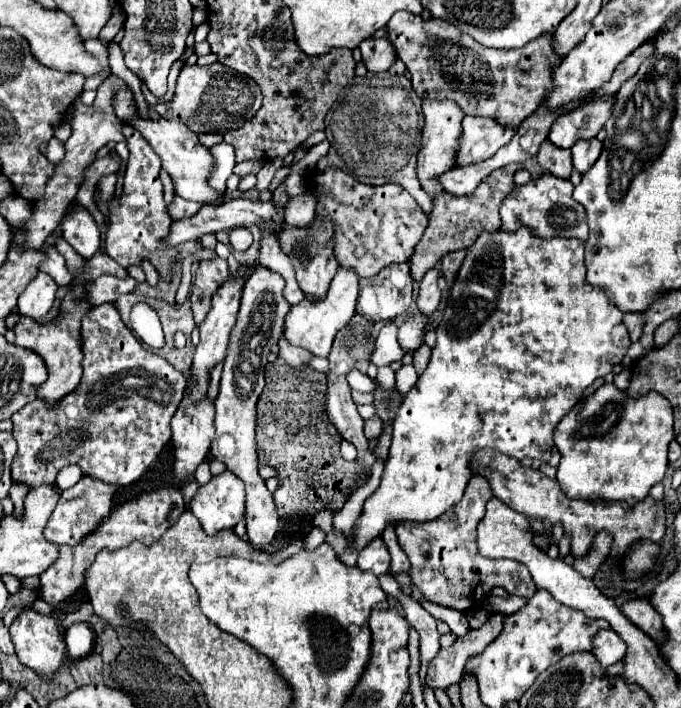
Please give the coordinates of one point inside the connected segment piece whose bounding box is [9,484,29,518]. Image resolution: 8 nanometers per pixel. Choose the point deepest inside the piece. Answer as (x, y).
(18, 493)

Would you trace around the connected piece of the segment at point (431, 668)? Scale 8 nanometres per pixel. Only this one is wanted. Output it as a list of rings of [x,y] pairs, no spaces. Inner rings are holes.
[[[501,612],[491,614],[481,628],[471,630],[467,636],[457,638],[453,646],[441,648],[427,666],[427,678],[425,678],[427,686],[433,690],[435,688],[445,690],[447,686],[459,682],[465,668],[465,660],[469,660],[473,652],[483,652],[483,648],[489,646],[489,642],[493,642],[499,636],[503,620],[505,614]]]

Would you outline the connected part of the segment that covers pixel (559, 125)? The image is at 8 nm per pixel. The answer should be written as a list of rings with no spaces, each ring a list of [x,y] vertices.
[[[597,98],[587,102],[579,110],[567,112],[559,120],[555,120],[549,132],[549,140],[559,148],[571,148],[577,140],[595,138],[611,114],[613,102],[615,98]]]

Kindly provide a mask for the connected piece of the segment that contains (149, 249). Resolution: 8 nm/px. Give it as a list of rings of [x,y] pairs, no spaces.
[[[129,124],[123,126],[123,136],[129,144],[129,160],[127,170],[123,176],[123,194],[121,198],[109,200],[111,222],[105,234],[105,252],[119,262],[123,268],[129,264],[139,264],[143,258],[149,258],[153,266],[163,272],[165,278],[171,276],[171,264],[177,260],[175,248],[161,248],[161,238],[169,234],[171,216],[167,214],[165,200],[163,200],[163,186],[159,180],[161,162],[159,156],[153,152],[149,142]]]

